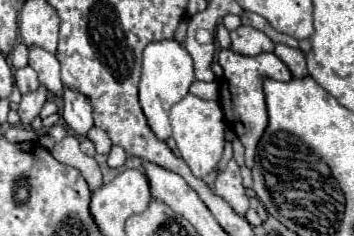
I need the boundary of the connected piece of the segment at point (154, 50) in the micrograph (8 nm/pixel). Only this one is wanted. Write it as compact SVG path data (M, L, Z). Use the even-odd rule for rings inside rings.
M161 40L153 42L143 52L143 74L139 82L139 102L143 108L143 114L147 118L149 128L159 140L167 140L171 136L171 124L169 124L169 110L173 104L177 104L181 98L187 96L193 76L193 60L179 44L177 40Z

